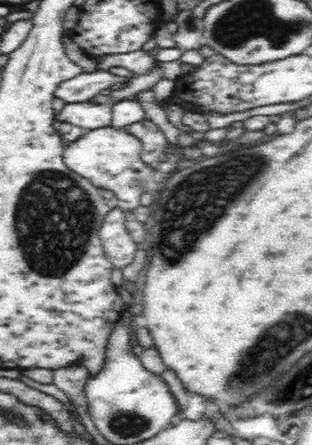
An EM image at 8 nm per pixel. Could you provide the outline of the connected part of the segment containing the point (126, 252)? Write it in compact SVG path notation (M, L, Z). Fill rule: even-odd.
M114 208L106 214L98 230L103 252L116 268L130 266L137 251L136 243L130 238L124 224L124 212Z

